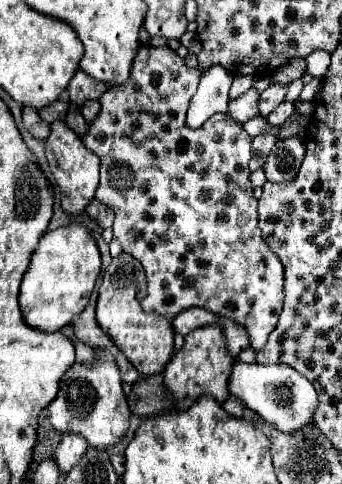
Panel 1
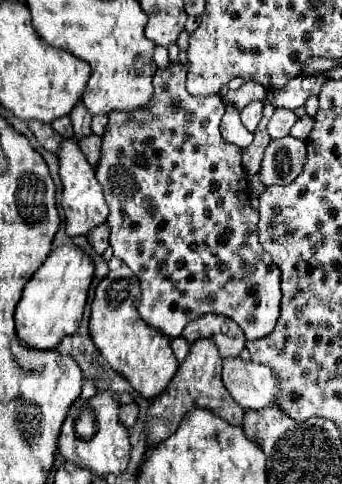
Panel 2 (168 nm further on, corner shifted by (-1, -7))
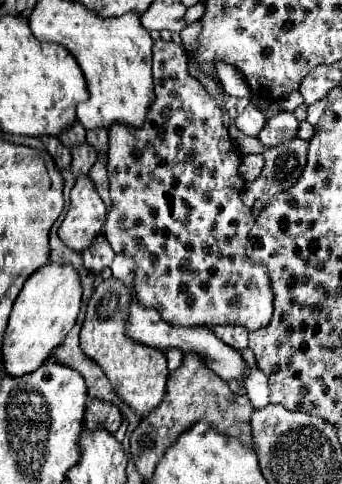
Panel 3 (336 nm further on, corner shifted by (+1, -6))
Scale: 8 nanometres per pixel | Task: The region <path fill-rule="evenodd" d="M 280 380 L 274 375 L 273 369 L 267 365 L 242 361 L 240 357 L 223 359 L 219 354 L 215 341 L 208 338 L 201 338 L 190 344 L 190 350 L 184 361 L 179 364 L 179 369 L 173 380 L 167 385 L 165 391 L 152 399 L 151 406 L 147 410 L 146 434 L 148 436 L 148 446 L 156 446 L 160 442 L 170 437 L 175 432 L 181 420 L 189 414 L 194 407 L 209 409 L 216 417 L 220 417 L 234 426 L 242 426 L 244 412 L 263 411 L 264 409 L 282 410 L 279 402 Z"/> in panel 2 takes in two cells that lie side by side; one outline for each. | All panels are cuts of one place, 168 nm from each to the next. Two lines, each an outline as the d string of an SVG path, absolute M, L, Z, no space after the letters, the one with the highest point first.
M201 338L190 344L190 350L184 361L179 364L179 369L177 369L173 380L167 385L165 391L152 399L151 406L147 410L145 424L149 447L156 446L170 437L181 424L181 420L194 407L209 409L216 417L220 417L226 423L242 426L244 409L238 406L222 383L223 361L215 341Z
M240 357L225 359L222 383L244 412L270 408L282 410L279 402L280 380L267 365L246 363Z

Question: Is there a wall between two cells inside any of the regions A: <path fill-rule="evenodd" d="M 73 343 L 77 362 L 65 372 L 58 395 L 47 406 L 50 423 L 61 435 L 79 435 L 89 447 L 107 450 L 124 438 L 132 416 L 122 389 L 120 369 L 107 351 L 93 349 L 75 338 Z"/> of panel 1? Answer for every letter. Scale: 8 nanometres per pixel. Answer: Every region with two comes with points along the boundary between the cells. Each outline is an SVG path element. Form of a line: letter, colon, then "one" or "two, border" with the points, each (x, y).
A: two, border (93, 349), (94, 358), (90, 363), (84, 364), (77, 361)

